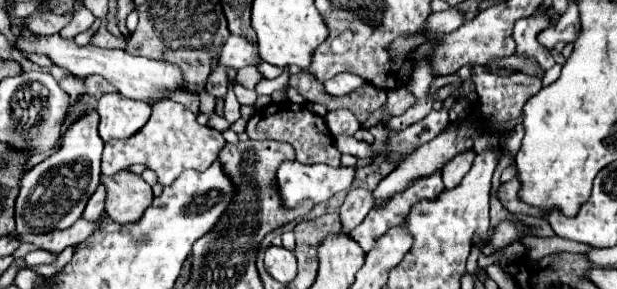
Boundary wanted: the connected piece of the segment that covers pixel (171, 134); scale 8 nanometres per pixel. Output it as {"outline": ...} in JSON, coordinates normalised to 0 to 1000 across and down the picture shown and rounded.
{"outline":[[[264,346],[248,367],[248,394],[245,394],[238,436],[232,436],[232,450],[225,450],[225,464],[219,464],[219,478],[209,478],[199,491],[186,484],[186,491],[170,498],[164,588],[170,609],[180,609],[216,567],[235,567],[258,609],[258,630],[264,644],[271,644],[297,588],[306,588],[306,581],[323,588],[323,595],[335,588],[352,554],[352,540],[365,498],[368,491],[355,450],[326,436],[316,415],[316,394],[310,381],[303,381],[297,360]]]}

